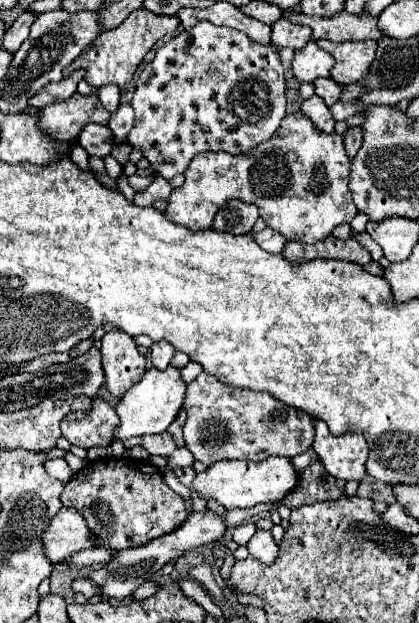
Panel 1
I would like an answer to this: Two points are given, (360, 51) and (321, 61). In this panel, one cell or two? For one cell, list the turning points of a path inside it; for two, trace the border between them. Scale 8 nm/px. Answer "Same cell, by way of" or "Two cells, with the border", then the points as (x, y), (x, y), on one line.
Two cells, with the border (315, 41), (319, 48), (331, 54), (335, 59), (335, 65), (331, 68), (330, 77)

